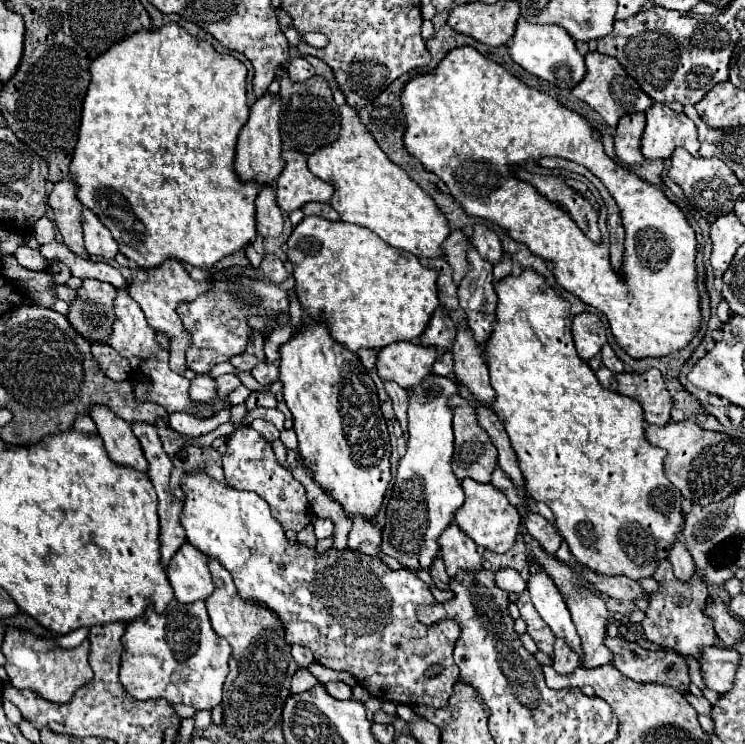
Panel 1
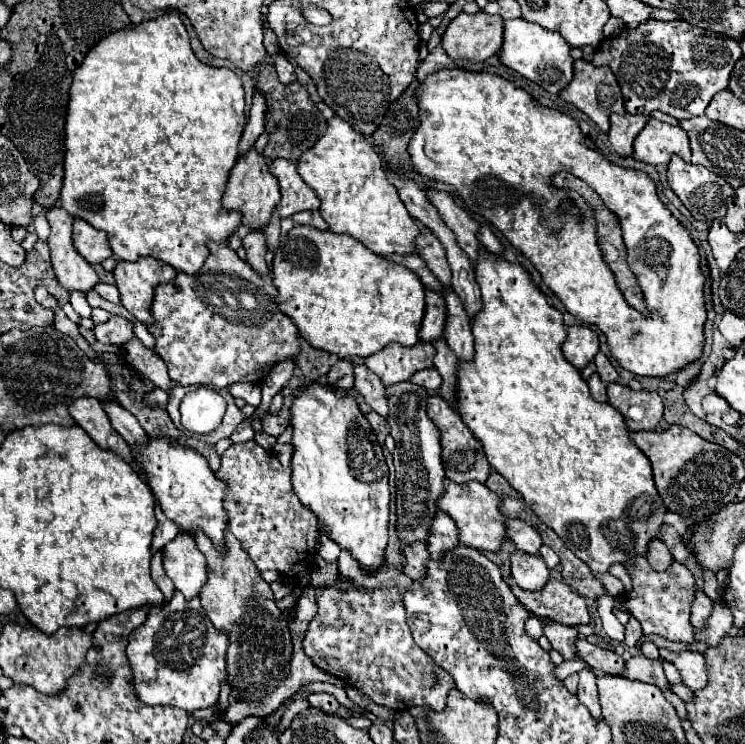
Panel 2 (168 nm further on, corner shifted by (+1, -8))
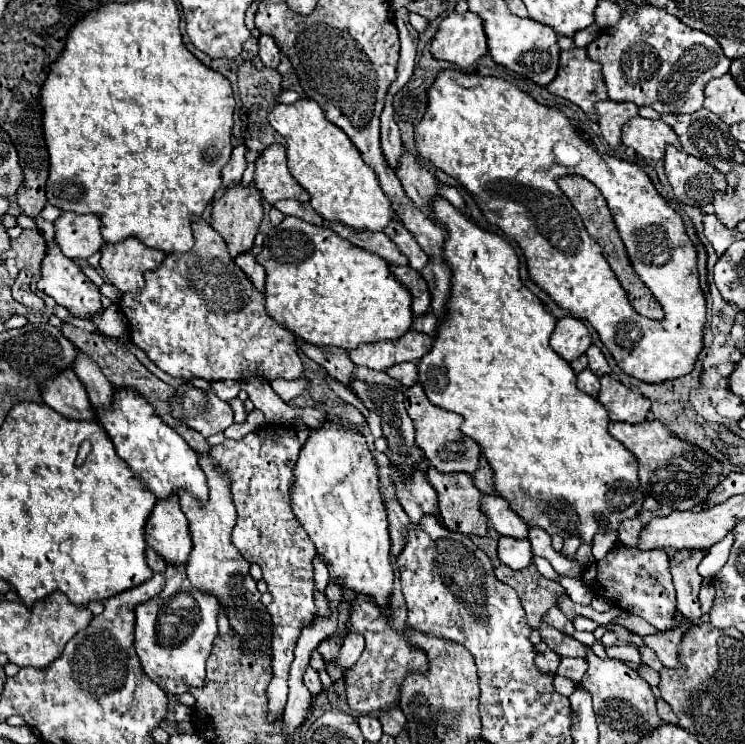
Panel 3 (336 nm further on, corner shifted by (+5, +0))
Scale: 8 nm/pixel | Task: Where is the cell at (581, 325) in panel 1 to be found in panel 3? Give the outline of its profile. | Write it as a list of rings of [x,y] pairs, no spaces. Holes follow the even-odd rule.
[[[563,317],[557,321],[555,331],[551,333],[549,345],[555,353],[559,353],[567,363],[581,357],[591,345],[591,335],[583,321],[575,317]]]

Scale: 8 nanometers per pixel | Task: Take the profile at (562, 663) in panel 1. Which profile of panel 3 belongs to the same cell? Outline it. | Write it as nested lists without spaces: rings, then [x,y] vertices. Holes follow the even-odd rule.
[[[555,607],[555,609],[549,609],[549,611],[543,615],[543,621],[549,623],[549,625],[553,625],[555,629],[559,629],[561,633],[567,633],[567,635],[571,635],[571,633],[575,631],[573,623],[571,623],[557,607]]]

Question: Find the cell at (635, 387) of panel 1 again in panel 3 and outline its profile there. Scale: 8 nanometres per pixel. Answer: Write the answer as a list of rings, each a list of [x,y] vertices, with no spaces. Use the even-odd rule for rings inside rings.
[[[609,375],[601,377],[601,391],[597,401],[605,405],[611,421],[627,421],[627,423],[645,421],[651,407],[651,401],[647,401],[647,397],[643,397],[639,391],[625,387],[621,381]]]

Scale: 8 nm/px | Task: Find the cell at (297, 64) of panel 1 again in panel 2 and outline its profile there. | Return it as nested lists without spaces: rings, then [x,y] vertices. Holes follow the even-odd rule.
[[[279,53],[279,57],[275,59],[275,69],[277,69],[279,81],[283,81],[283,85],[297,81],[297,75],[295,75],[295,67],[293,67],[293,65],[287,61],[287,57],[285,57],[283,53]]]

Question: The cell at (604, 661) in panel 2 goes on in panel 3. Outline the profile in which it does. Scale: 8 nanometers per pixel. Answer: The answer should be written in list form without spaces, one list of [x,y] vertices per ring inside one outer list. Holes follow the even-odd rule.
[[[543,621],[539,625],[539,635],[541,635],[541,641],[545,641],[547,647],[551,651],[555,651],[559,657],[585,657],[585,653],[587,653],[583,643],[575,641],[573,637],[557,631],[555,627],[551,627]]]

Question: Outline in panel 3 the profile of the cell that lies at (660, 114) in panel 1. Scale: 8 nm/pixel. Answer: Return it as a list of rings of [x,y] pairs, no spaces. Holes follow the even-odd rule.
[[[633,117],[623,125],[621,141],[645,159],[663,159],[667,143],[681,149],[679,139],[669,125],[643,117]]]

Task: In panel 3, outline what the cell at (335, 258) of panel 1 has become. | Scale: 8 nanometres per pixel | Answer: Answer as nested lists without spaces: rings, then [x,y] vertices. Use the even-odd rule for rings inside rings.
[[[285,217],[273,227],[263,243],[263,251],[257,255],[259,265],[265,267],[265,311],[279,325],[285,325],[291,333],[307,343],[333,345],[345,351],[355,349],[359,343],[395,341],[403,337],[411,327],[411,293],[391,275],[385,259],[375,253],[363,251],[357,245],[341,239],[333,229],[321,225],[315,227],[297,217]]]

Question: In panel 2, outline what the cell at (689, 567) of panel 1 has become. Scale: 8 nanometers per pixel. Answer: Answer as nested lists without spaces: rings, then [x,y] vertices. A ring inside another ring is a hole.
[[[655,539],[655,541],[651,541],[651,545],[649,545],[647,561],[649,561],[649,565],[651,565],[653,569],[665,571],[665,569],[673,563],[673,555],[671,555],[669,547],[667,547],[661,539]]]

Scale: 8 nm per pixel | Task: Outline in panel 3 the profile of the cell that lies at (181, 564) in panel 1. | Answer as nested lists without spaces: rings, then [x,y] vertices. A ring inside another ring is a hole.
[[[177,497],[155,503],[155,509],[145,525],[145,541],[167,563],[187,563],[193,543],[187,517],[179,507]]]

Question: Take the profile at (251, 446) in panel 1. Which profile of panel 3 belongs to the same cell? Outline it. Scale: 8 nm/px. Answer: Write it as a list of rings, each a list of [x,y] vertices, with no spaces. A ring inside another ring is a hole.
[[[267,425],[259,431],[245,435],[241,441],[225,439],[221,445],[215,445],[211,449],[211,457],[223,469],[227,469],[231,477],[231,493],[233,493],[233,503],[237,507],[237,525],[233,529],[231,543],[239,549],[245,561],[257,563],[263,569],[263,581],[267,583],[267,591],[273,595],[271,605],[267,605],[267,611],[271,613],[271,627],[273,627],[273,647],[271,647],[273,649],[273,679],[267,689],[271,719],[277,719],[283,713],[283,707],[287,703],[287,675],[289,675],[293,649],[301,635],[301,629],[311,625],[317,615],[317,607],[313,603],[315,547],[291,511],[291,493],[289,493],[293,467],[299,457],[299,449],[301,449],[301,443],[297,439],[297,431],[291,425]]]

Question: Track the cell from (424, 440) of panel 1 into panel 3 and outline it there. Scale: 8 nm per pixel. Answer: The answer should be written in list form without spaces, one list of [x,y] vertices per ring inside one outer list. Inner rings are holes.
[[[359,365],[359,367],[355,367],[353,379],[349,381],[347,387],[363,401],[363,405],[369,411],[373,411],[373,413],[379,415],[381,427],[383,427],[383,435],[385,435],[385,439],[389,443],[389,449],[393,451],[391,453],[391,461],[395,461],[395,465],[401,471],[411,473],[413,465],[417,465],[417,461],[423,459],[423,451],[415,445],[413,421],[407,415],[405,405],[403,405],[403,385],[399,381],[387,377],[387,373],[383,373],[383,371],[373,371],[373,369],[367,369],[367,367]]]

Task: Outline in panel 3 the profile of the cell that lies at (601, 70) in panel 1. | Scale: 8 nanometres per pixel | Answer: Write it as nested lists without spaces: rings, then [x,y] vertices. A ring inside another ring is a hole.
[[[579,47],[561,51],[557,77],[547,85],[547,91],[581,107],[591,121],[597,121],[595,103],[607,99],[601,65],[591,61],[585,49]]]

